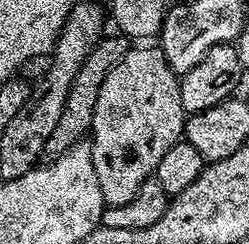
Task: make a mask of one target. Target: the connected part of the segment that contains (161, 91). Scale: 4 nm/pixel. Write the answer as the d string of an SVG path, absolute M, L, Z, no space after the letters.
M133 46L102 83L91 119L91 153L93 168L97 173L98 182L101 183L102 198L108 207L124 205L125 202L131 201L144 181L154 175L162 155L182 139L187 113L181 106L179 81L178 75L168 66L159 48Z

